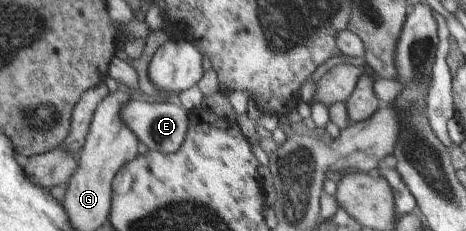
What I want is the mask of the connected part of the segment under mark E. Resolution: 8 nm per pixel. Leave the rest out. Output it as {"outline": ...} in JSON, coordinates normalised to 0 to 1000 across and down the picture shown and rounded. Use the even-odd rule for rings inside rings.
{"outline":[[[277,429],[258,485],[262,519],[320,654],[350,654],[350,667],[380,662],[391,645],[408,563],[408,489],[391,455],[373,455],[369,437],[313,446],[285,429]]]}

